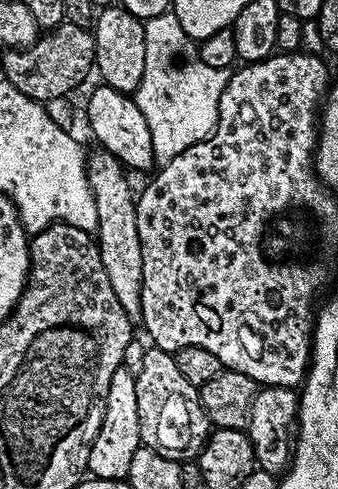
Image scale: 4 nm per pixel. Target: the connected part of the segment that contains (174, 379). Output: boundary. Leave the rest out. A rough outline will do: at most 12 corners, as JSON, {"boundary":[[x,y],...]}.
{"boundary":[[148,347],[135,385],[142,447],[194,461],[199,390]]}

